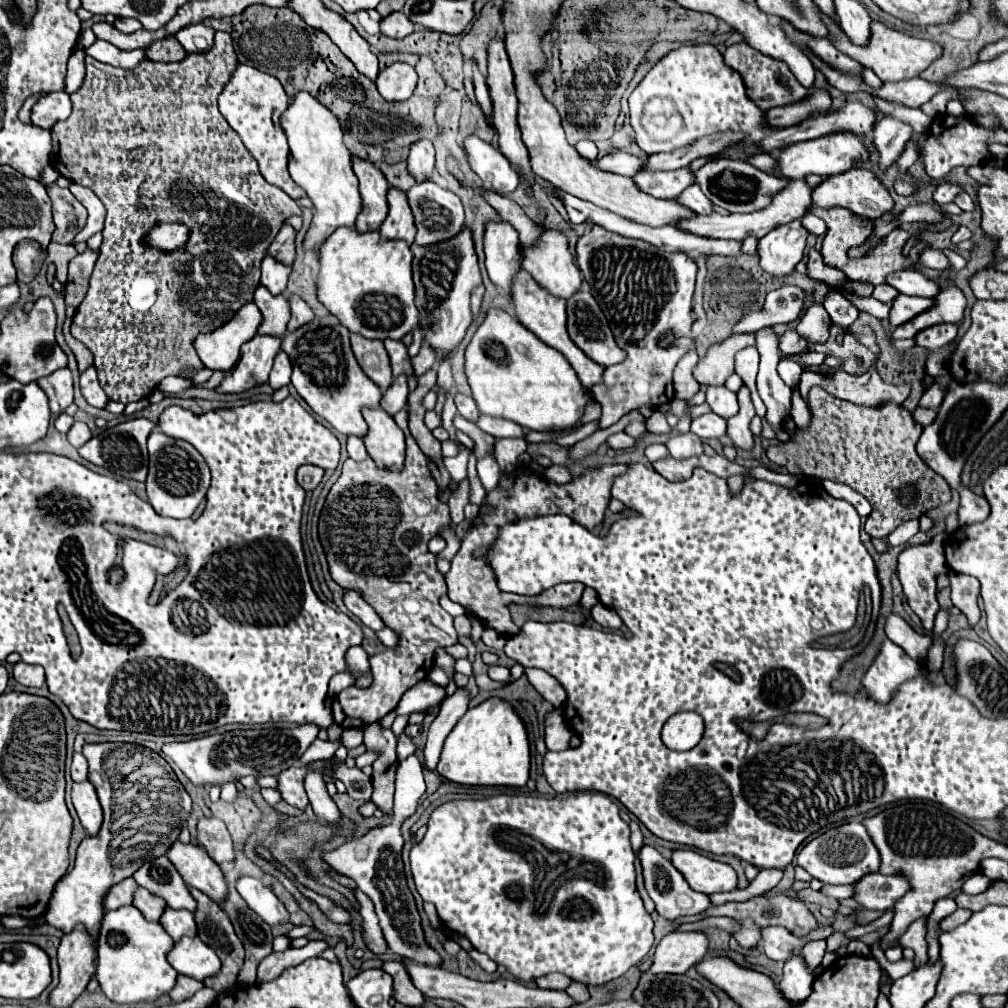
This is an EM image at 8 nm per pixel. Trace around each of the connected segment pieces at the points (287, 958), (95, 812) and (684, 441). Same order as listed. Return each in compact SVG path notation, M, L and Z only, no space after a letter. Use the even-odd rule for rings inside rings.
M315 940L315 942L309 942L307 946L303 948L289 948L285 952L273 952L269 954L267 958L263 958L261 966L259 966L259 972L257 972L257 982L269 982L269 980L275 980L285 968L291 968L291 966L297 966L301 964L303 960L307 958L313 958L317 956L319 952L323 952L325 948L329 948L323 940Z
M91 782L73 784L71 800L73 800L73 806L77 810L77 816L83 824L83 828L87 830L89 836L95 836L103 822L103 810L101 810L101 804L97 800L97 794L95 794L95 788L91 786Z
M687 432L687 434L677 434L677 436L669 438L665 446L667 446L669 454L671 454L673 458L677 458L677 460L703 454L703 442L701 442L695 434L691 434L691 432Z

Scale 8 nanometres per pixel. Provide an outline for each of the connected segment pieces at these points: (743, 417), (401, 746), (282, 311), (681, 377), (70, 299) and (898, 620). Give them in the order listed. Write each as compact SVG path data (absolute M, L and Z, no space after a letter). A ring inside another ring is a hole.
M741 386L741 390L737 392L737 398L739 398L739 412L727 420L727 434L731 436L735 446L739 446L743 450L751 450L753 434L749 430L749 422L755 416L755 408L753 408L751 394L749 394L747 386Z
M403 732L403 734L397 738L397 756L399 756L399 760L403 760L403 758L415 754L415 752L417 752L415 742Z
M259 286L255 290L255 306L259 306L259 312L263 316L263 322L259 324L259 334L267 336L283 336L287 332L289 322L289 302L283 294L273 296L267 292L267 288Z
M695 350L687 352L679 364L675 366L675 372L673 372L673 388L675 388L675 398L679 400L689 400L693 398L697 392L699 392L699 386L695 384L695 378L693 378L693 368L697 364L699 356Z
M87 248L83 254L75 256L69 262L69 278L67 278L67 284L65 284L65 290L67 290L65 304L67 306L77 308L83 302L83 298L87 294L87 288L89 288L91 272L93 272L95 262L97 262L97 256L99 256L99 252Z
M897 614L887 616L885 634L891 642L901 646L911 658L915 658L915 660L925 660L927 658L931 638L929 636L919 636L901 616L897 616Z

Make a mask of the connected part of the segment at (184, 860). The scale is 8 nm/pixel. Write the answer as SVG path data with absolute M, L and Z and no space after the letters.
M177 840L171 844L167 858L187 886L205 892L215 902L223 902L223 898L227 898L227 882L221 868L207 856L205 850L201 850L201 846L191 842L183 844Z

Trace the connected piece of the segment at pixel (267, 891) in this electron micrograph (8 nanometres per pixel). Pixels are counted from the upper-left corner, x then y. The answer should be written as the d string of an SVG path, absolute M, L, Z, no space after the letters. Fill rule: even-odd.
M241 876L237 880L237 892L251 906L251 910L255 910L267 924L275 926L289 920L289 912L285 910L281 900L271 892L271 888L263 886L257 878Z

